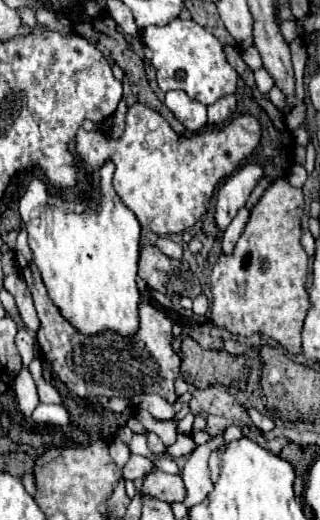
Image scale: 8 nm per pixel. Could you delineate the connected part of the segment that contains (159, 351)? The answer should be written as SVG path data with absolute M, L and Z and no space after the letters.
M24 229L18 231L16 259L22 277L34 299L34 307L40 319L36 331L38 345L44 357L50 361L54 373L64 385L78 397L132 397L140 393L158 393L168 403L176 401L174 379L180 375L180 357L172 349L172 321L150 303L140 303L140 329L132 337L106 331L100 335L82 335L76 331L48 299L42 277L32 265L32 251L28 247L28 235Z

